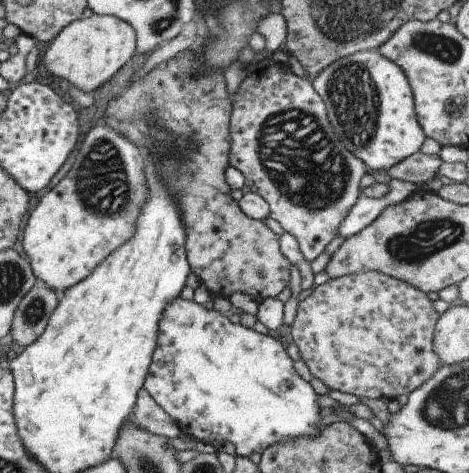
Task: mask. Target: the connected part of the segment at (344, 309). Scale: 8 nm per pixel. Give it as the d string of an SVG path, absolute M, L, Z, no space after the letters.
M365 271L330 278L314 286L311 293L298 302L296 315L285 333L289 341L296 344L300 360L312 376L327 388L356 397L391 400L401 394L407 396L441 366L432 345L434 324L438 318L433 301L418 288L377 271Z

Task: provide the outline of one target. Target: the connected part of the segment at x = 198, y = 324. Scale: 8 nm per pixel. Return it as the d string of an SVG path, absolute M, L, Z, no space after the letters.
M177 297L175 302L171 302L169 306L165 306L165 314L161 314L161 322L157 328L156 345L152 352L152 357L148 366L148 372L145 375L142 387L147 390L147 394L158 404L167 416L174 420L178 426L178 430L183 432L187 437L191 437L195 442L205 442L211 444L215 449L219 450L224 442L231 442L235 447L237 455L248 457L253 450L257 452L264 451L268 446L288 441L293 437L314 437L323 429L317 426L319 417L319 408L315 403L317 396L309 383L306 383L292 367L292 360L285 353L285 348L279 343L279 340L273 336L259 334L255 330L243 327L240 323L231 323L225 314L221 314L214 309L204 308L195 301L185 300Z

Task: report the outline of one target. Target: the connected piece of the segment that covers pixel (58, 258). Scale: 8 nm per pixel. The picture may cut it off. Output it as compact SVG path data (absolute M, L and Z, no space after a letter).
M100 122L87 131L81 148L73 150L73 154L69 153L69 162L65 162L61 178L49 186L49 191L43 194L25 222L21 248L26 254L35 281L43 282L52 291L67 290L87 278L103 262L103 258L109 256L109 252L133 236L133 222L147 196L139 154L142 154L139 147Z

